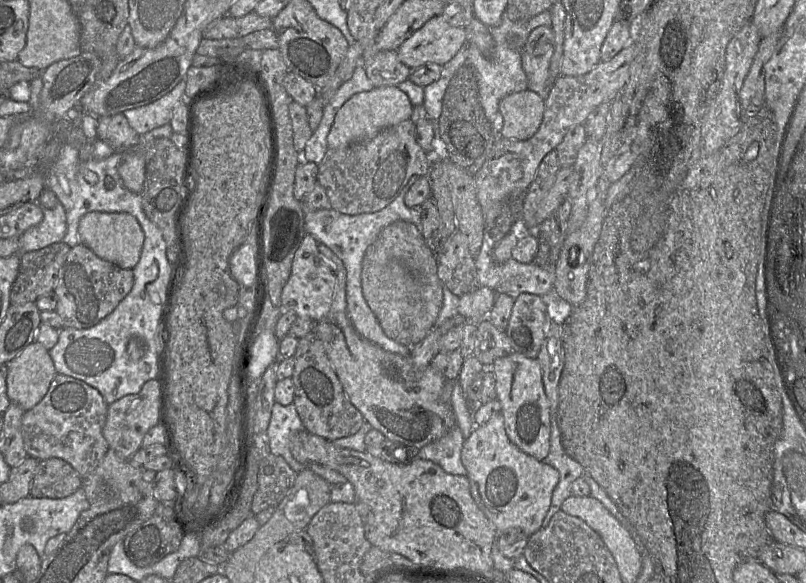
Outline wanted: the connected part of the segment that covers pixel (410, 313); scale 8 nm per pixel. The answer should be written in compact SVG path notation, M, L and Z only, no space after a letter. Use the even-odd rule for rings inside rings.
M403 220L395 221L383 228L367 248L362 260L362 292L388 338L412 347L435 327L443 305L443 284L437 274L437 265L437 254L424 239L420 229Z

